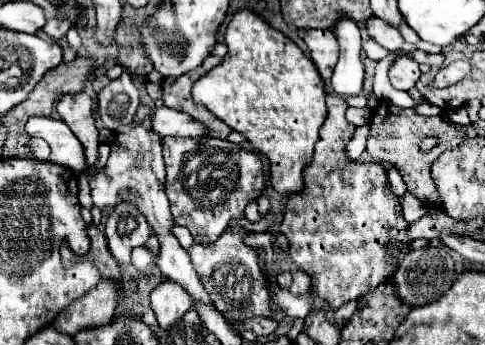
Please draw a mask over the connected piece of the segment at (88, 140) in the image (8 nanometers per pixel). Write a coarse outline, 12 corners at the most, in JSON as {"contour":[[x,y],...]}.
{"contour":[[64,94],[56,102],[60,118],[86,148],[88,166],[100,144],[92,98]]}

